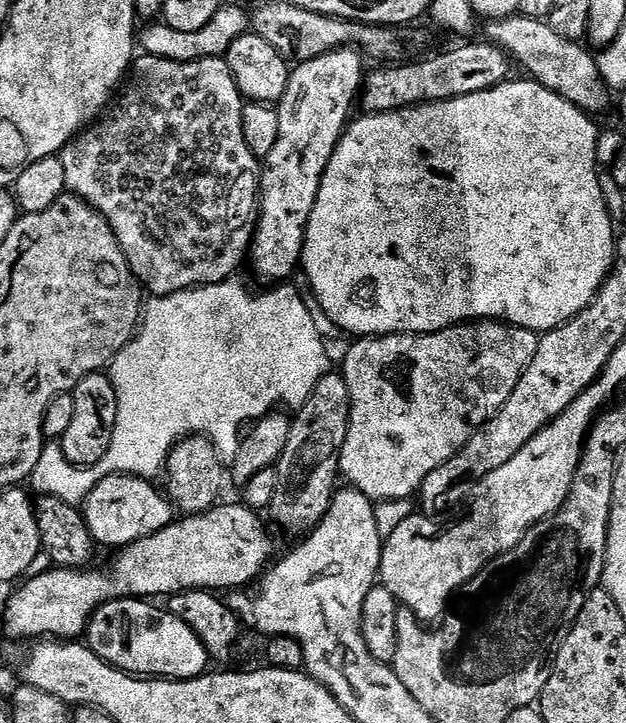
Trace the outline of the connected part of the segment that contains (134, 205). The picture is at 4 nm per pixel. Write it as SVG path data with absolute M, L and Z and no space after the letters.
M140 54L135 57L122 91L115 103L107 109L106 115L85 128L75 140L68 143L63 152L59 153L62 166L66 169L67 191L82 198L95 212L102 214L102 218L106 218L110 230L114 230L118 238L118 246L122 246L122 254L126 254L126 262L131 266L136 279L153 297L169 296L187 288L201 288L203 284L217 284L223 280L233 279L239 273L236 271L239 270L240 263L243 260L245 263L249 255L252 236L256 233L262 164L252 153L250 146L246 146L246 138L242 134L242 110L245 103L234 82L234 74L227 59L215 56L194 62L174 62L166 58Z

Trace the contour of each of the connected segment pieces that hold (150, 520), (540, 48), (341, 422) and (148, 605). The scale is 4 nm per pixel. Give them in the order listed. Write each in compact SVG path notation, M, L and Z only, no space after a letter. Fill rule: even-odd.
M107 476L102 478L102 482L98 482L94 486L91 494L85 498L82 505L82 515L84 524L90 530L93 541L97 545L105 544L111 550L119 550L126 548L128 545L138 542L142 538L146 538L150 534L158 534L158 530L162 530L167 524L172 523L174 519L174 509L171 500L163 491L160 492L155 488L153 481L140 476Z
M517 14L505 20L493 20L487 25L487 28L487 39L495 44L497 48L504 49L515 63L517 60L528 71L525 73L537 84L546 86L546 90L566 98L566 102L576 104L585 113L597 114L596 112L602 111L607 106L610 89L600 76L600 71L596 66L596 56L583 43L562 38L549 26L547 19L535 20L529 16Z
M336 370L329 371L295 413L286 450L280 456L280 463L275 465L278 490L274 490L270 515L278 527L307 534L318 527L326 510L330 510L332 497L338 491L336 480L340 476L340 455L351 413L350 390L343 375Z
M125 598L112 600L109 604L103 604L88 621L86 629L86 643L92 651L99 654L107 664L113 664L123 672L141 678L163 678L166 680L192 680L196 676L203 676L209 671L210 657L206 646L182 622L182 618L174 618L163 607L155 608L155 603L144 598Z

